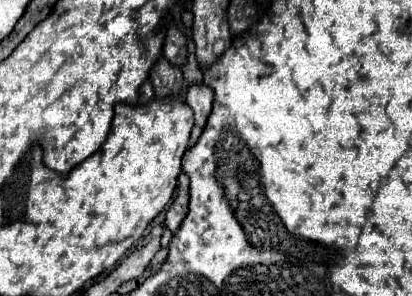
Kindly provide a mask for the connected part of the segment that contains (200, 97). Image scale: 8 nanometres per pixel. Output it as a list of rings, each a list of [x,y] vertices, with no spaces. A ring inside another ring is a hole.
[[[189,87],[187,89],[187,103],[195,113],[195,125],[193,125],[191,139],[189,139],[191,141],[189,147],[193,147],[199,141],[199,137],[201,137],[205,125],[207,125],[207,119],[211,115],[213,91],[209,87]]]

